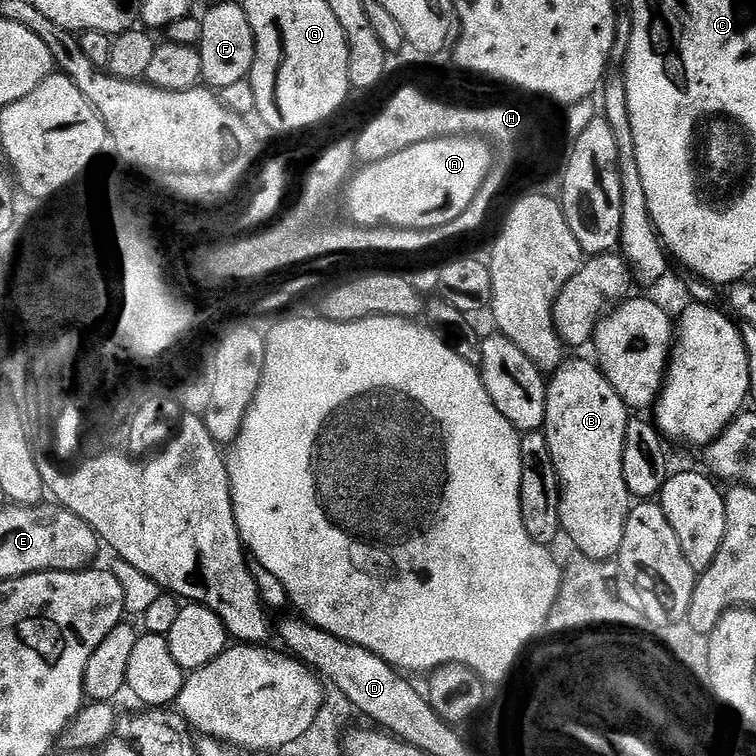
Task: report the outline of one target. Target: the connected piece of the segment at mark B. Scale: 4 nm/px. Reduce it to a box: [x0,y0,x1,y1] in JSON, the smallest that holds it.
[542,359,634,560]

